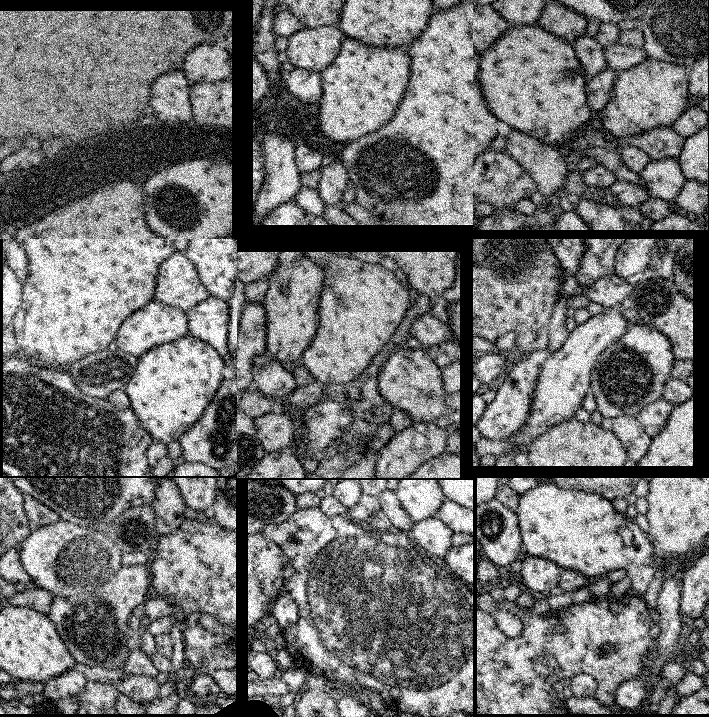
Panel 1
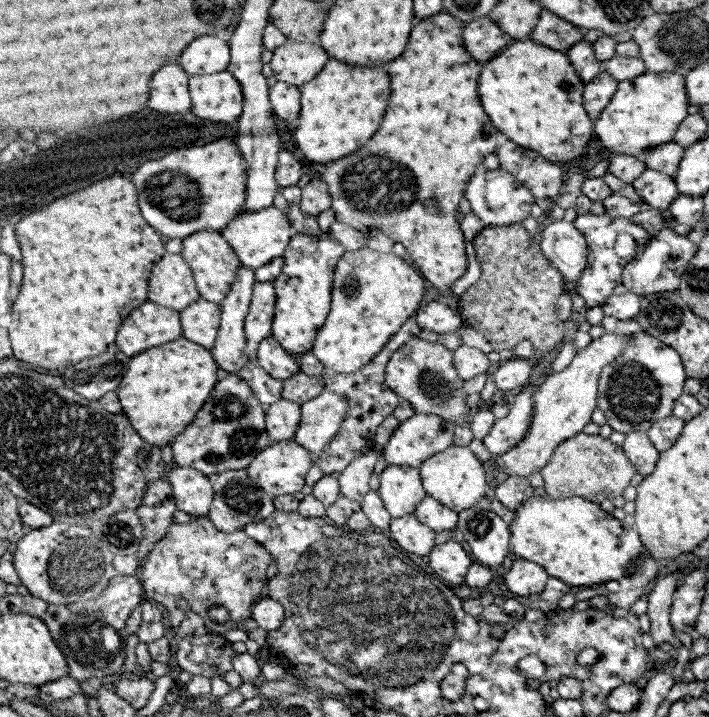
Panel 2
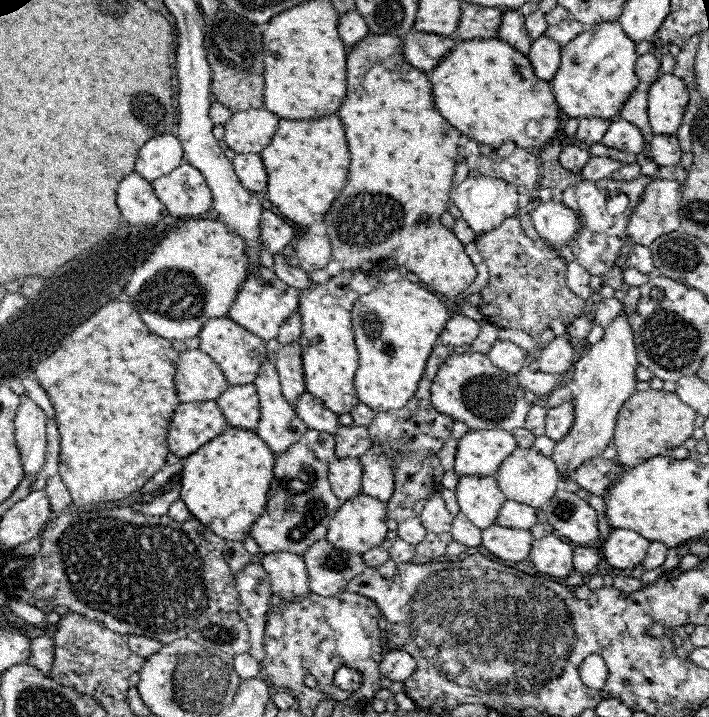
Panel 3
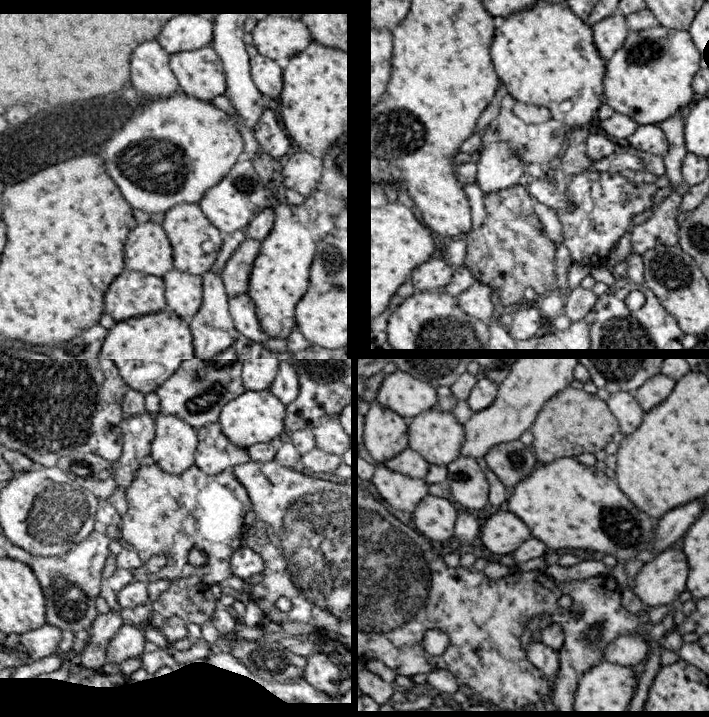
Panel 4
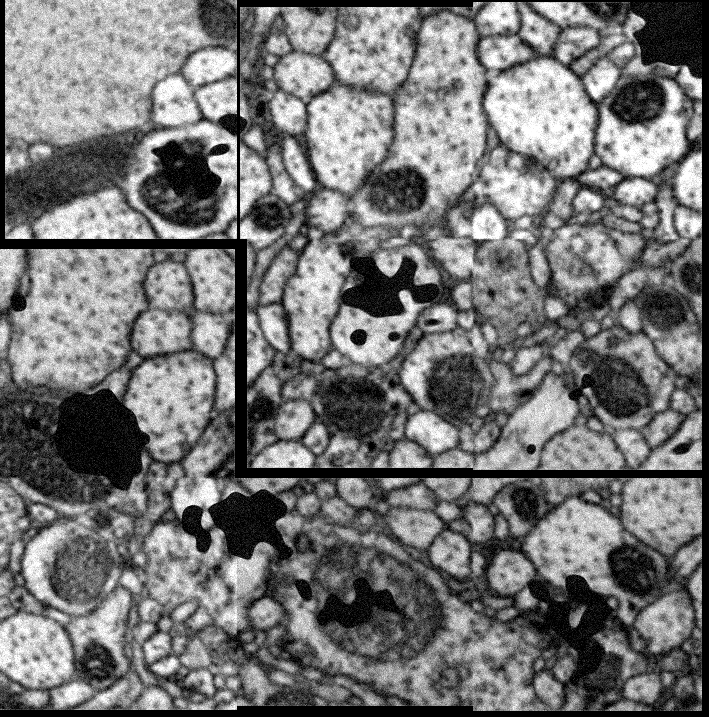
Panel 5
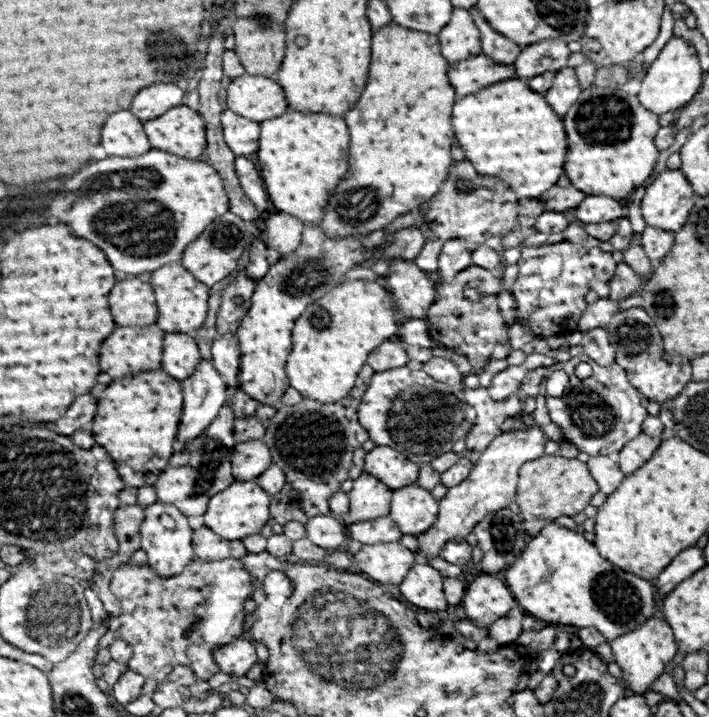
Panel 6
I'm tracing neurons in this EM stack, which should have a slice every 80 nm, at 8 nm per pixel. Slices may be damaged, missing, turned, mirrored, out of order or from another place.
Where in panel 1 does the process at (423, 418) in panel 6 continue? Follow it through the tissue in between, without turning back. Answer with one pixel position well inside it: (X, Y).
(412, 380)

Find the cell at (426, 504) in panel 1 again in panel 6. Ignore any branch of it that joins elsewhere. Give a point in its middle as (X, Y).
(371, 499)

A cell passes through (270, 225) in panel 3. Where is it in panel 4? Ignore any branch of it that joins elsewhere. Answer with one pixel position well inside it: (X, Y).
(270, 137)

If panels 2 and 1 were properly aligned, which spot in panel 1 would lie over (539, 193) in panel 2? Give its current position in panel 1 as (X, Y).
(543, 182)

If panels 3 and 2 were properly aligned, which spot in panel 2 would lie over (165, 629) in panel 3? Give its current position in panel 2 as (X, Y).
(61, 509)

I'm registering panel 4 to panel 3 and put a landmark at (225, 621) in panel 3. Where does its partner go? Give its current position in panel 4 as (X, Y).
(98, 462)

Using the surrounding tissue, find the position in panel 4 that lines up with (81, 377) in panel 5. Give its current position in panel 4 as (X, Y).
(60, 337)

